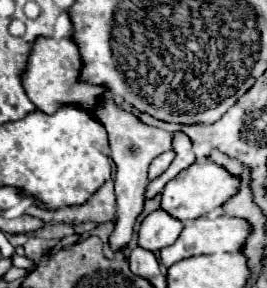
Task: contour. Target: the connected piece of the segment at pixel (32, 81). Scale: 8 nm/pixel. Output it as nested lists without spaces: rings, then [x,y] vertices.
[[[40,37],[34,43],[22,83],[24,83],[28,99],[36,105],[38,111],[46,115],[52,115],[62,105],[76,105],[80,109],[90,111],[98,123],[104,123],[104,129],[108,131],[110,157],[116,165],[116,187],[114,187],[116,189],[116,221],[114,221],[114,231],[108,237],[108,245],[112,251],[120,253],[128,247],[134,233],[134,223],[138,221],[144,209],[144,201],[146,201],[144,193],[148,187],[148,167],[160,153],[172,149],[172,137],[168,131],[150,127],[142,123],[134,113],[124,111],[120,105],[116,105],[116,101],[108,97],[104,87],[96,87],[96,85],[80,81],[80,67],[82,67],[80,51],[72,41]]]

